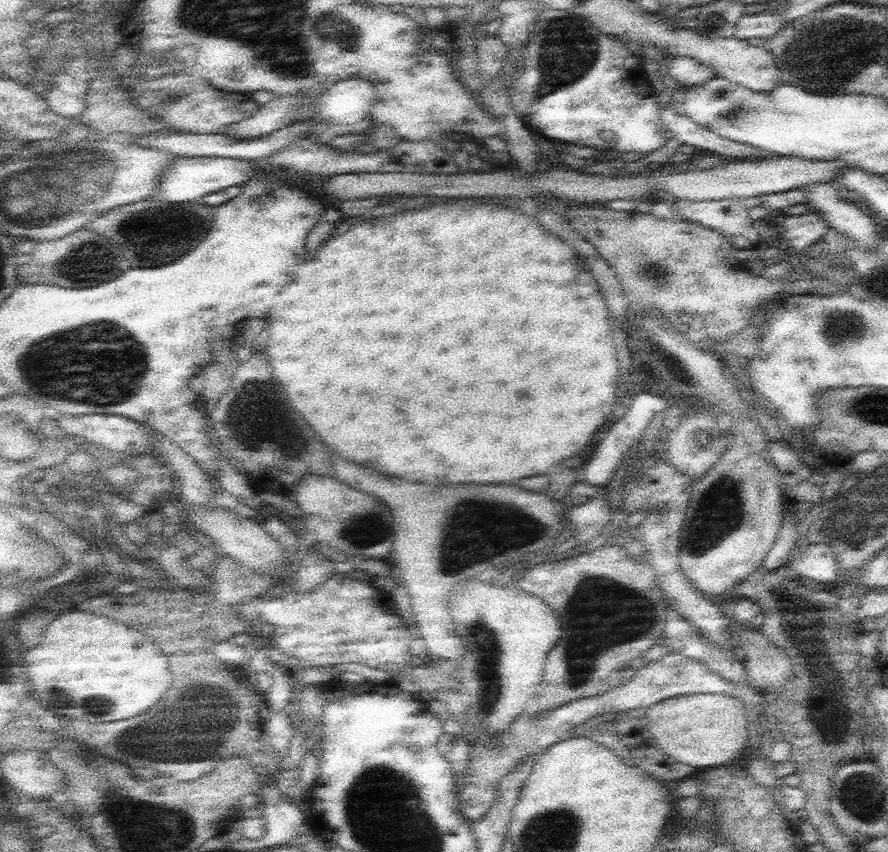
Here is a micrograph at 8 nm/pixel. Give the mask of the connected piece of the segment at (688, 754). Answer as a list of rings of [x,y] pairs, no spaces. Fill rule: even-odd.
[[[697,693],[666,698],[649,709],[648,719],[655,744],[668,757],[700,770],[741,761],[747,750],[747,706],[732,695]]]

